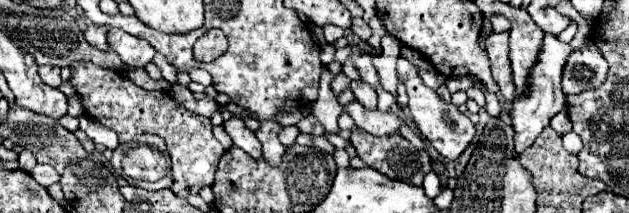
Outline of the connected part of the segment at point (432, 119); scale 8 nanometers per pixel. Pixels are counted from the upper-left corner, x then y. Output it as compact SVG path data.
M411 68L411 70L405 70L403 72L403 84L407 88L407 94L409 94L409 110L411 110L411 116L417 124L417 128L421 130L421 136L425 140L429 140L433 144L433 148L447 160L457 160L463 150L469 146L469 142L473 140L475 136L475 124L463 114L459 112L459 108L455 108L451 102L443 102L435 90L427 88L421 80L421 76Z

